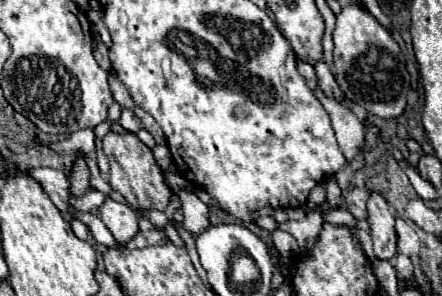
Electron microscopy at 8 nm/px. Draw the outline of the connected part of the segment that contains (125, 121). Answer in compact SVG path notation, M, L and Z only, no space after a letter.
M123 109L121 111L121 117L119 117L119 121L117 121L123 129L127 129L129 133L137 133L143 125L141 125L141 121L139 121L139 117L135 117L135 113L133 111L129 111L129 109Z

